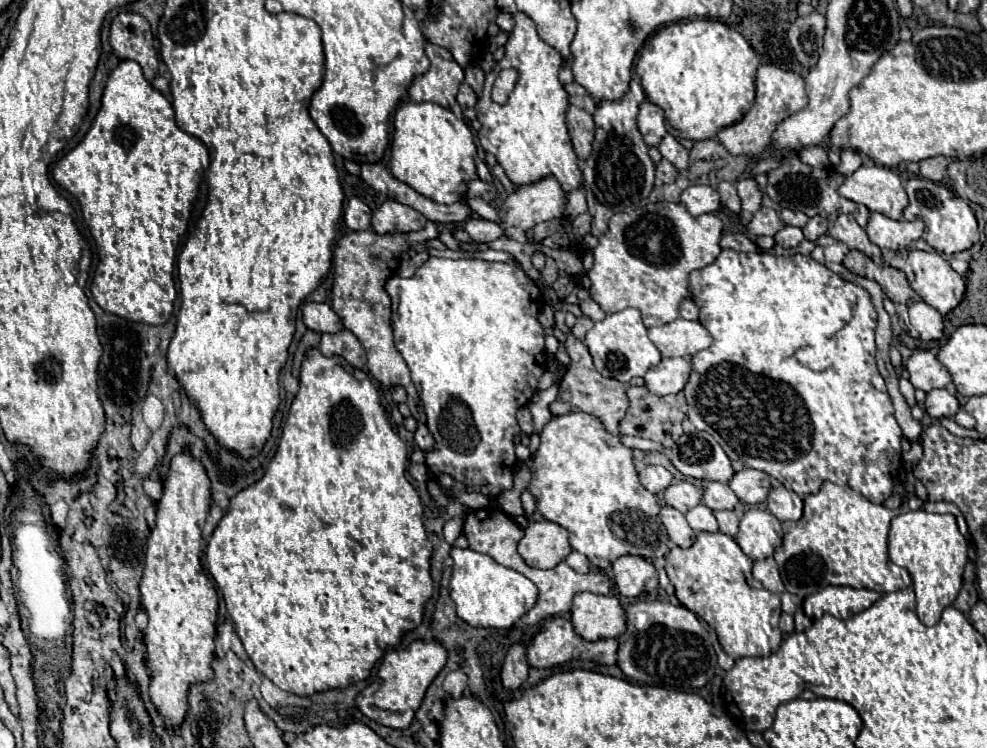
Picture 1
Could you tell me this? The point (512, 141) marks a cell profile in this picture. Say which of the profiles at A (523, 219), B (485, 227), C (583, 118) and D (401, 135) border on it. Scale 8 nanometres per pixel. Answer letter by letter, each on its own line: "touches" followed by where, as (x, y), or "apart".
A: touches (546, 176)
B: apart
C: touches (569, 135)
D: touches (476, 142)

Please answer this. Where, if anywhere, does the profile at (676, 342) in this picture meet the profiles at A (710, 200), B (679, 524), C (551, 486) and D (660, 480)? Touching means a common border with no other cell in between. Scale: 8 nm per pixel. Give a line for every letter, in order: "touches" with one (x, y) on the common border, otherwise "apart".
A: apart
B: apart
C: apart
D: apart

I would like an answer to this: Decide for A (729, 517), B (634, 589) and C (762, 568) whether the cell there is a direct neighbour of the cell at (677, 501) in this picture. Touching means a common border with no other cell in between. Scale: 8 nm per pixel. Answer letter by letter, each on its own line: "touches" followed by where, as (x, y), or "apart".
A: apart
B: apart
C: apart

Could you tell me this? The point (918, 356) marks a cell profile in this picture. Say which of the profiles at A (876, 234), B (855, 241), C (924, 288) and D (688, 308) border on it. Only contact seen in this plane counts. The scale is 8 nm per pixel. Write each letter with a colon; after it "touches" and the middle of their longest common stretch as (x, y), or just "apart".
A: apart
B: apart
C: apart
D: apart

